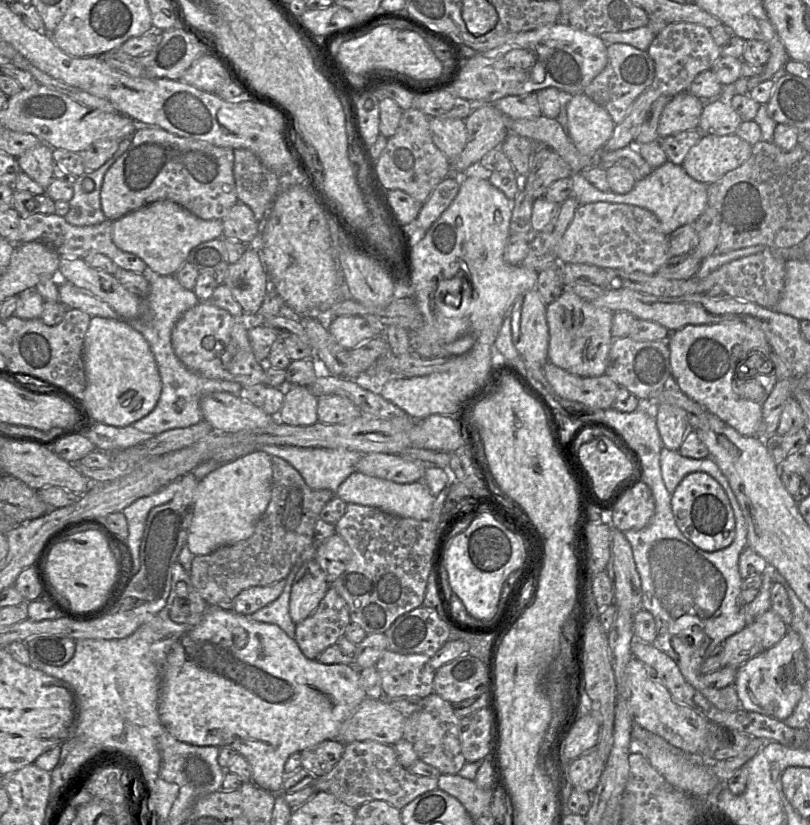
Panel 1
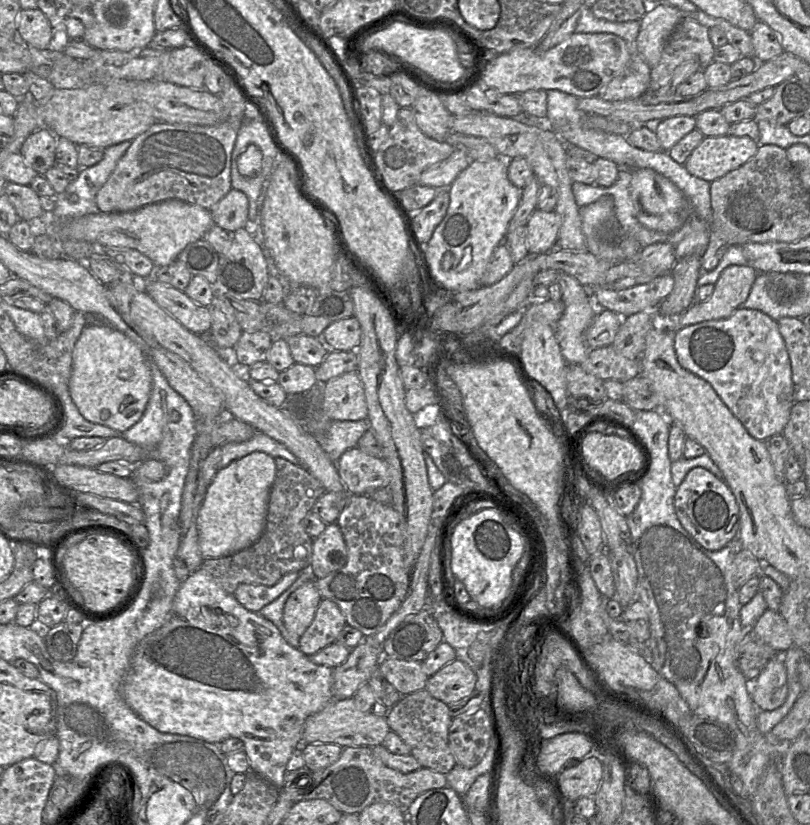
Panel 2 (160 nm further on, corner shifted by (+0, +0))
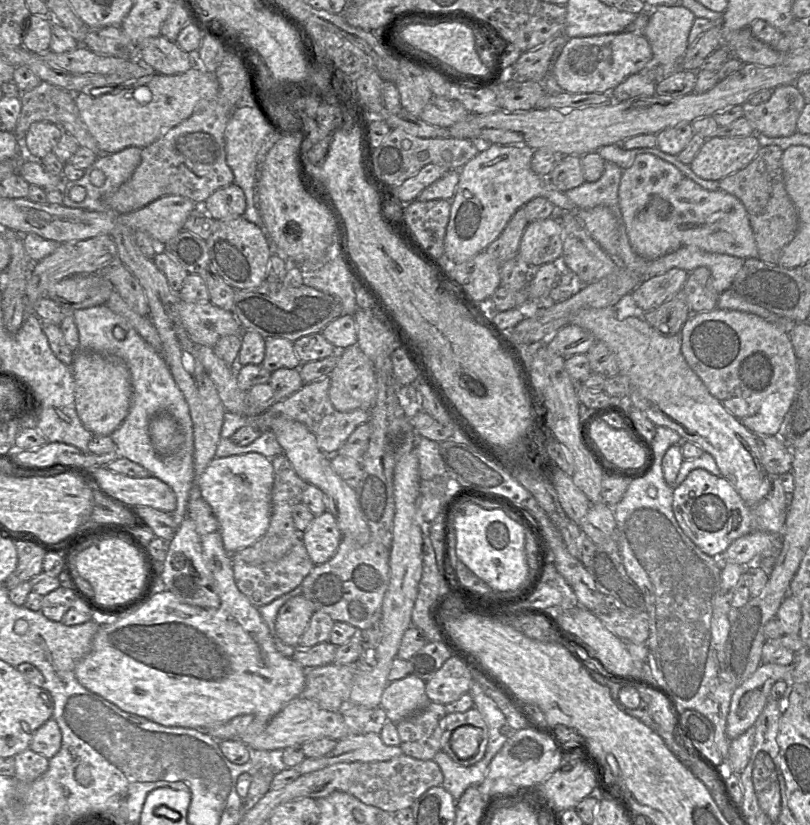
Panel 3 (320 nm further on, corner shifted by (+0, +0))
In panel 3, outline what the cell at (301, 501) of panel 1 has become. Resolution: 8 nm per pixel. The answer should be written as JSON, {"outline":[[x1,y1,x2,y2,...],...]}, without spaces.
{"outline":[[282,454,271,459,273,465,274,483,272,487,271,501,271,521,269,527,256,543,238,550,231,554,232,565,262,565,265,563,275,562,283,558,291,548,301,541,301,533,297,530,293,521,293,508,301,502,302,493,308,483,302,480,295,472,292,464,287,457]]}

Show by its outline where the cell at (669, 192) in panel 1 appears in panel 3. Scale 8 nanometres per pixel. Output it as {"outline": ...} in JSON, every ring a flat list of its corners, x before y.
{"outline":[[605,161,603,174,597,181,585,181,564,193,579,209,589,209,598,205,608,207,619,223,623,221,618,199,622,172,623,169,615,163]]}

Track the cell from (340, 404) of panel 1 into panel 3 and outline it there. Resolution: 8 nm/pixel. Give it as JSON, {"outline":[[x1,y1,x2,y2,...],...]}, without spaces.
{"outline":[[358,344,338,351,338,362,329,374,329,399,340,412,370,410,377,396,377,382,371,360]]}

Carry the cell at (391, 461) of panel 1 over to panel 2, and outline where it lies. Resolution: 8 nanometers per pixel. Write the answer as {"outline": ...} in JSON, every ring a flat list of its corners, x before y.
{"outline":[[358,447,346,450,336,462,347,494,365,495,389,487,390,468,383,458,376,458]]}

